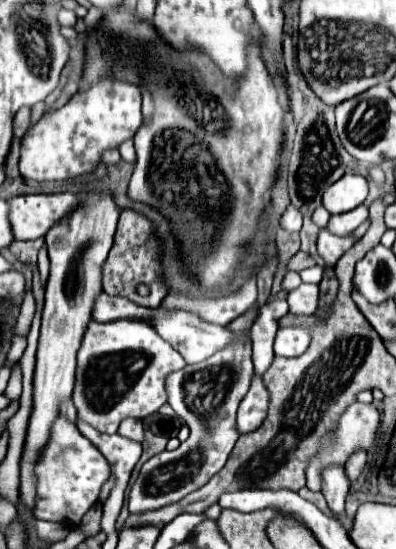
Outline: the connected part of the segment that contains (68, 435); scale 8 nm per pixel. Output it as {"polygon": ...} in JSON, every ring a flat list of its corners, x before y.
{"polygon":[[59,413,53,421,49,441,35,463,37,497,33,515,61,525,79,525,81,517,99,499,99,489,107,481,109,471,109,463,101,451,97,451,97,447,93,447,93,443,89,443,89,439,85,439,79,429]]}

